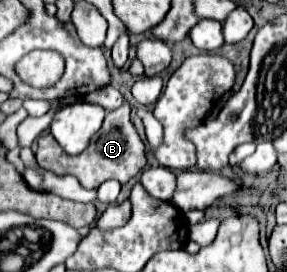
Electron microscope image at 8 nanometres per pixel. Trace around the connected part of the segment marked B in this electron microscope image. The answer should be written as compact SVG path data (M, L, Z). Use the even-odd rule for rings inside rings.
M125 103L123 107L111 111L105 115L105 121L103 121L103 127L95 133L95 137L91 139L89 147L79 153L79 155L69 155L65 153L59 143L47 133L47 135L41 135L39 139L39 149L35 153L37 157L37 163L55 173L55 175L73 175L79 179L79 183L85 187L85 189L97 189L103 181L107 179L115 179L119 181L121 185L125 185L131 177L135 177L137 173L141 173L141 169L145 167L145 145L131 121L131 115L129 115L129 103Z

